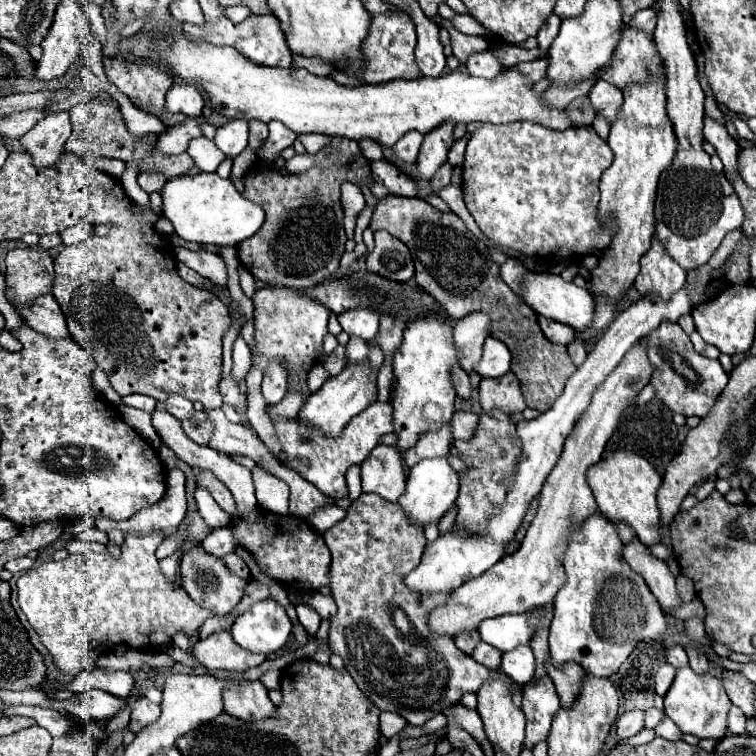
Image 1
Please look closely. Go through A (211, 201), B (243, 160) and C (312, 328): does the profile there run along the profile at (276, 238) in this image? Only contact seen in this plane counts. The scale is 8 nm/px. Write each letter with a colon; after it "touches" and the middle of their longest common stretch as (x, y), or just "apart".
A: touches (262, 223)
B: touches (247, 168)
C: touches (286, 286)

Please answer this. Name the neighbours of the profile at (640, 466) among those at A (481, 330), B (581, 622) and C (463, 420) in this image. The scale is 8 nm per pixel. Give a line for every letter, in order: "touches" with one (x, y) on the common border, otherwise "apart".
A: apart
B: touches (605, 516)
C: apart

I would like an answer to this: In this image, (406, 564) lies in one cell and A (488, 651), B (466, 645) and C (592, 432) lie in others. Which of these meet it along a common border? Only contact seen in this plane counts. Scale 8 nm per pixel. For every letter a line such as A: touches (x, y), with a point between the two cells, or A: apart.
A: touches (480, 663)
B: touches (459, 648)
C: touches (431, 612)

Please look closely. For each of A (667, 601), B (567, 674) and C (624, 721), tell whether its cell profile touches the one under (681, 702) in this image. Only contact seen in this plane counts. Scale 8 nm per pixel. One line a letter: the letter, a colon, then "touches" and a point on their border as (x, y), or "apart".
A: apart
B: apart
C: apart

